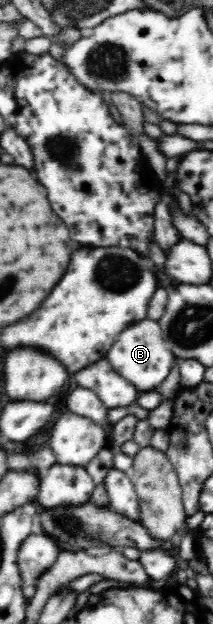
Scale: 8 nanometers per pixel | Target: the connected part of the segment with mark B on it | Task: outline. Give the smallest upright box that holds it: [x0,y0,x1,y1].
[106,319,175,393]

